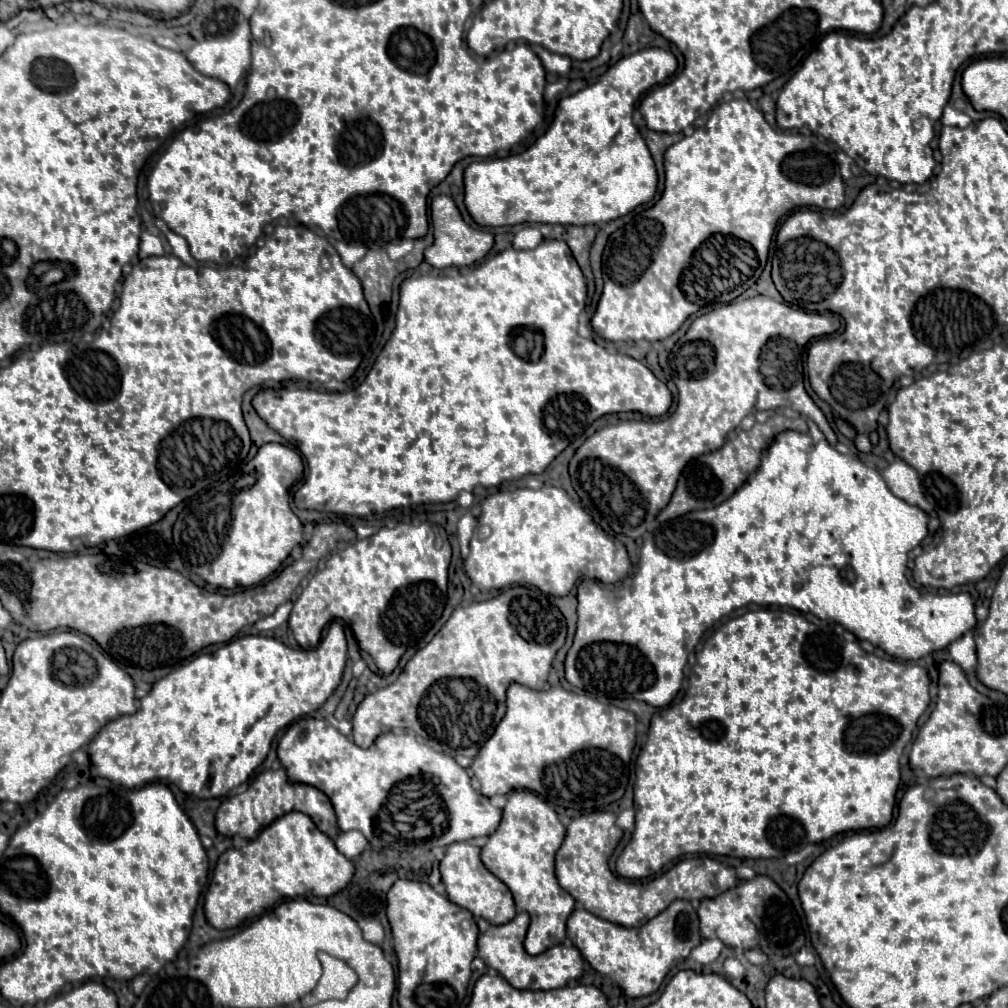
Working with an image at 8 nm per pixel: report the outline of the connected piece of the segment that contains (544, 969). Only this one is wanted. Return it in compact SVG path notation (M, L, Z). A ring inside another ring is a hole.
M518 912L513 920L502 926L492 926L482 918L478 918L476 924L478 924L478 956L486 962L486 966L502 974L514 988L552 990L562 988L570 980L578 980L584 974L584 958L576 946L558 944L552 950L542 952L540 956L530 956L524 950L524 939L530 924L530 917L525 912Z

